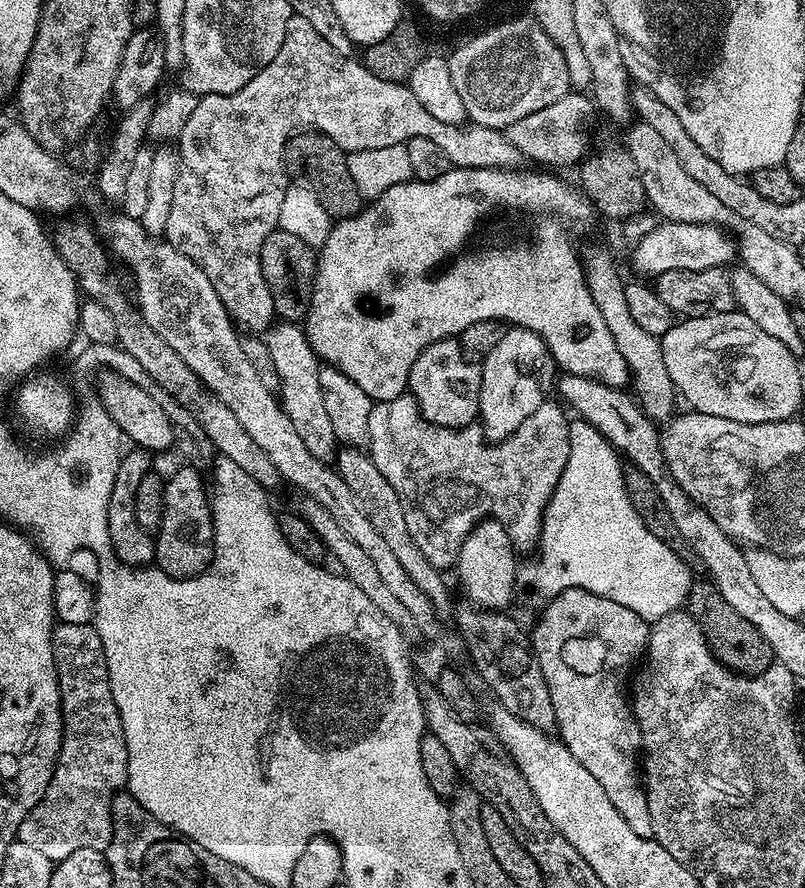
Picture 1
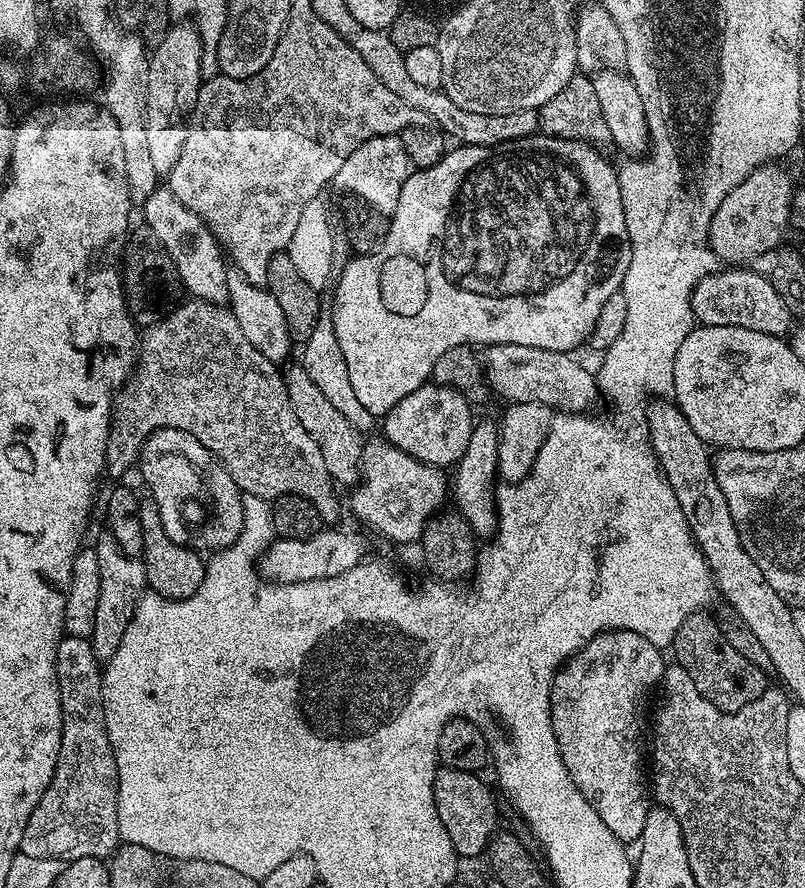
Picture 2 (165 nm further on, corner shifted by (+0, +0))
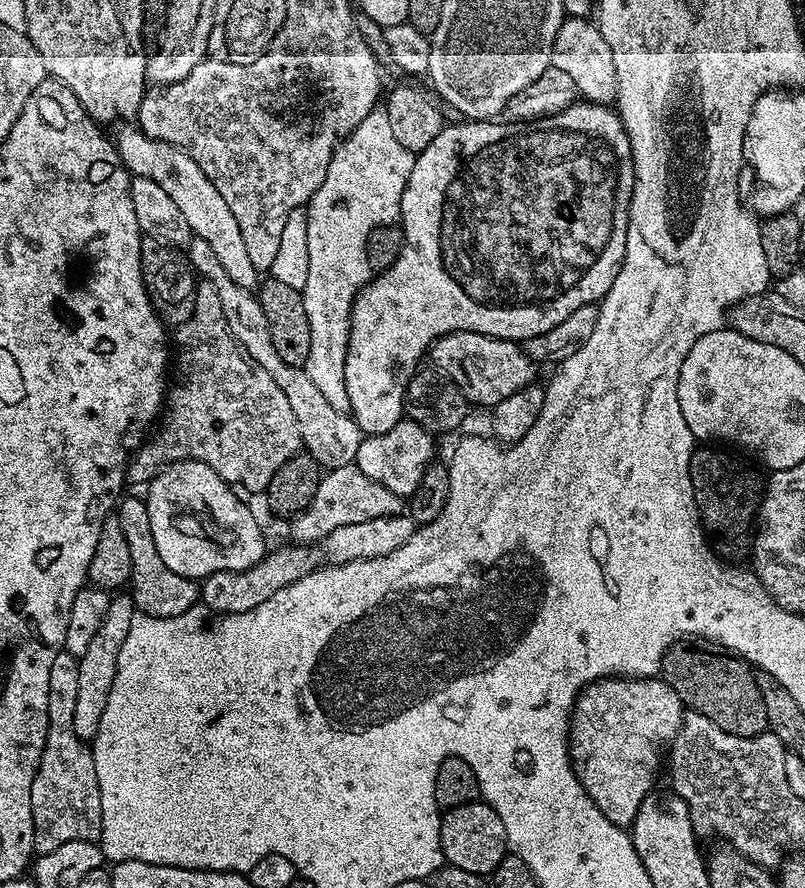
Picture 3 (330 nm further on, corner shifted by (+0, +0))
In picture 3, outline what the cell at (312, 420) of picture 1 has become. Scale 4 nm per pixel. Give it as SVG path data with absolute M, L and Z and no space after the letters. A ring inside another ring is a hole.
M120 126L114 135L116 152L122 158L124 168L133 177L141 176L156 182L174 198L174 203L182 210L183 217L189 222L193 237L210 246L214 254L218 254L218 262L222 262L222 267L238 286L255 289L258 284L258 270L254 262L250 262L250 253L246 250L246 241L242 238L242 229L238 227L238 222L231 212L230 206L226 206L226 198L218 194L218 189L206 174L202 174L202 166L190 158L178 146L170 142L162 142L150 138L141 132L136 126Z

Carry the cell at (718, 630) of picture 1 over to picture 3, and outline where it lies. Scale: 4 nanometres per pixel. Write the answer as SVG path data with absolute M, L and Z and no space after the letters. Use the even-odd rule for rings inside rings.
M685 638L676 641L666 650L662 665L662 679L678 694L678 698L684 703L685 709L702 714L714 722L724 732L735 736L757 736L766 731L766 706L762 702L762 690L758 690L756 672L751 664L740 659L735 654L729 654L724 650L712 650L707 652L695 639Z

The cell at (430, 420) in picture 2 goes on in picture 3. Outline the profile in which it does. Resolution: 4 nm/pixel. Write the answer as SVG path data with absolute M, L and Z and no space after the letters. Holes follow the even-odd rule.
M410 419L398 421L386 434L364 436L358 446L355 466L366 474L366 478L374 478L374 482L382 482L388 490L394 490L402 498L410 498L414 490L418 490L418 482L422 482L422 474L433 463L436 444L433 433L428 432L418 422Z

